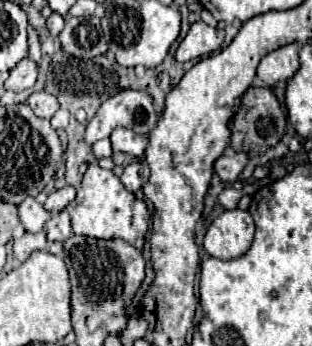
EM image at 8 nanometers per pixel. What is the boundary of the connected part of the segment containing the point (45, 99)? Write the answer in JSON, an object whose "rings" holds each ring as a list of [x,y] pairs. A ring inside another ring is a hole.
{"rings":[[[35,91],[27,97],[27,103],[31,105],[31,109],[35,111],[37,117],[45,117],[45,119],[51,119],[53,113],[59,109],[59,103],[57,99],[47,93],[47,91]]]}

